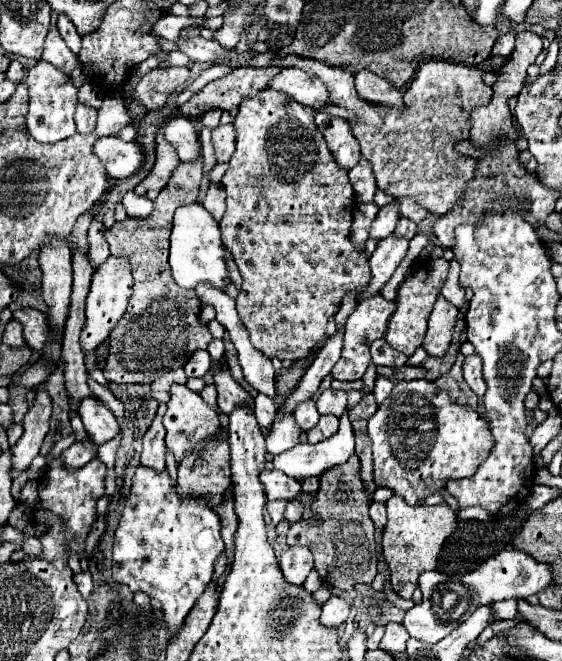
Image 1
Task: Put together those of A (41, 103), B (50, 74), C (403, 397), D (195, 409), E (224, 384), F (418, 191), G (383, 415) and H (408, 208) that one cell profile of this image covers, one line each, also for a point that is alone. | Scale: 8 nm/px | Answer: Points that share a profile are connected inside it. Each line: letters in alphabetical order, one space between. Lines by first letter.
A B
C G
D
E
F
H

